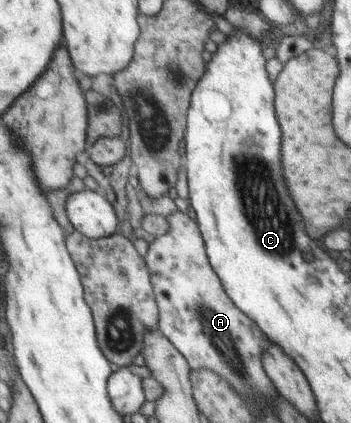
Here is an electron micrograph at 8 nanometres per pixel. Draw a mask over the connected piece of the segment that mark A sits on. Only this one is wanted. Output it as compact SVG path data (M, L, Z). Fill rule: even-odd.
M176 210L166 216L167 230L165 233L155 236L148 244L145 254L146 263L149 267L153 281L154 299L159 307L158 330L165 335L178 349L179 354L189 363L190 370L213 370L231 382L231 386L247 398L247 404L253 404L255 396L263 398L267 402L275 402L277 392L270 378L267 378L263 370L262 353L269 342L259 332L261 328L255 326L253 319L247 318L233 300L226 294L221 280L211 268L209 256L206 254L205 242L197 222L189 218L187 213Z

